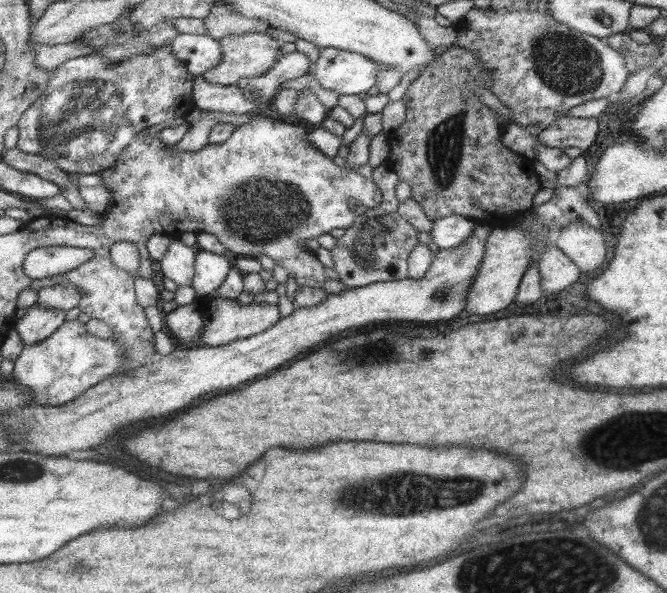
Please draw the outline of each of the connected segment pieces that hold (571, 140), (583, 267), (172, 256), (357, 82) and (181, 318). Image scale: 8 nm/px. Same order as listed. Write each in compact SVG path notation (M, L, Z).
M556 117L551 126L535 138L551 148L580 148L584 151L597 134L595 118Z
M572 222L560 228L555 246L564 251L581 272L595 270L605 260L603 236L584 222Z
M177 235L173 236L168 246L168 253L159 261L164 277L177 286L193 285L196 276L195 256L199 248L196 245L183 244Z
M323 49L317 61L313 61L317 84L323 90L332 90L339 95L366 93L376 84L378 72L375 62L345 50Z
M201 299L185 306L177 306L170 313L166 313L166 327L169 335L176 344L183 344L185 348L197 345L204 327Z

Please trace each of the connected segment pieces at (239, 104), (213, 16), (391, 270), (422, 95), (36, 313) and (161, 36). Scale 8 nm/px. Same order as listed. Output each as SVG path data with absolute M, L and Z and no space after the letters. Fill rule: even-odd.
M203 75L195 76L193 100L195 107L209 112L245 114L255 108L252 102L243 98L242 89L235 83L227 86L211 84Z
M223 3L213 6L209 16L204 18L203 22L207 25L207 34L217 41L228 35L239 35L247 32L265 34L268 28L267 23L237 15L236 11Z
M379 206L357 213L352 225L344 234L336 238L335 245L329 249L332 269L337 274L337 281L347 288L362 287L374 282L387 282L407 278L406 260L409 252L418 244L417 231L396 212L386 213Z
M453 46L438 54L435 62L419 73L401 97L405 118L388 134L389 151L384 164L407 183L410 198L420 206L429 220L455 214L480 224L488 224L491 228L512 228L521 220L517 212L525 212L531 206L533 194L539 190L538 176L532 167L533 160L514 153L506 146L499 146L501 140L499 126L495 124L495 112L489 112L472 91L473 85L484 87L488 81L484 72L476 54L470 50Z
M39 304L31 306L24 315L17 320L15 328L19 331L25 345L43 342L55 334L67 320L67 311L48 309Z
M127 9L127 13L121 15L119 21L115 22L113 26L97 27L77 42L91 44L93 48L96 48L94 53L101 53L101 56L105 56L109 62L123 62L123 60L129 60L133 56L139 56L138 54L149 54L149 51L172 44L173 40L179 36L177 29L175 29L175 21L163 21L151 29L145 29L141 24L131 23L131 12L133 10Z

